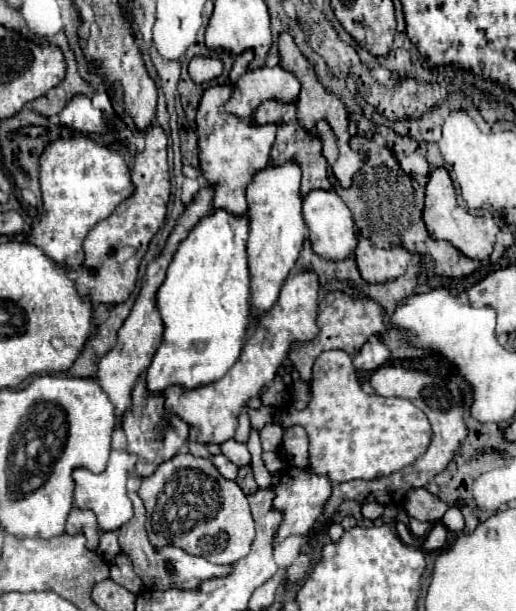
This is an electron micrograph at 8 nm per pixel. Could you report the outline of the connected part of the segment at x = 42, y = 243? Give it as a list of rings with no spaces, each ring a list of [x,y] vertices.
[[[85,95],[73,97],[67,107],[59,114],[59,123],[63,127],[71,127],[74,132],[71,137],[57,139],[47,145],[45,153],[41,155],[41,193],[43,193],[43,217],[39,223],[39,229],[33,229],[27,237],[27,243],[39,245],[47,257],[51,257],[57,265],[63,265],[67,271],[77,271],[83,265],[83,239],[93,229],[93,225],[101,219],[107,219],[115,207],[125,201],[133,193],[133,183],[129,175],[129,163],[119,151],[111,151],[107,145],[101,145],[99,141],[89,137],[89,131],[95,131],[99,135],[109,133],[109,127],[105,125],[101,111],[93,109],[91,101]]]

